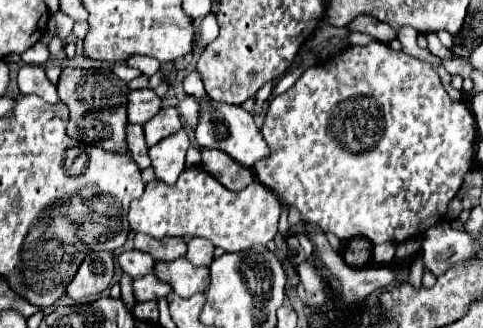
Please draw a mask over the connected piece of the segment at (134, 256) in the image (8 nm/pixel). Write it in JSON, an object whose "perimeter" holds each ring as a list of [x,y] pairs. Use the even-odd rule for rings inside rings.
{"perimeter":[[[124,251],[120,257],[118,257],[118,263],[122,267],[124,273],[128,273],[132,279],[140,279],[148,273],[154,271],[154,259],[148,255],[148,253],[142,253],[142,251]]]}

